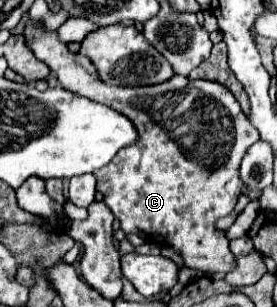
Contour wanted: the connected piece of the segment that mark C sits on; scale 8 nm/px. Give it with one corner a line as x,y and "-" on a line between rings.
28,19
24,37
32,53
44,61
58,77
60,85
80,97
88,97
90,101
108,105
116,109
118,113
124,113
136,125
136,131
140,133
140,141
136,145
120,149
116,157
110,161
108,167
96,169
96,189
104,195
104,203
110,207
116,219
120,219
120,229
128,233
140,235
144,241
154,243
166,243
182,253
186,267
196,271
230,271
236,267
236,257
230,253
228,239
222,231
216,231
214,223
230,215
238,195
242,195
244,183
240,181
238,169
244,153
250,145
254,145
260,139
260,133
256,133
256,127
248,121
248,117
242,113
238,101
234,95
220,83
204,81
204,79
188,79
184,75
176,75
170,81
150,85
150,87
116,87
106,85
100,81
96,67
88,57
82,57
78,53
72,53
68,49
68,43
58,39
58,31
46,31
38,21

